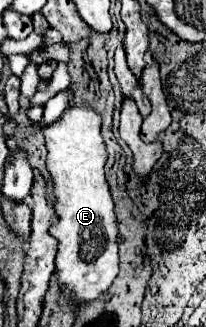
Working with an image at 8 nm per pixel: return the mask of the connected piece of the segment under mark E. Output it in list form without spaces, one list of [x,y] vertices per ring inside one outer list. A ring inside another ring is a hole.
[[[73,104],[63,112],[61,120],[45,128],[45,146],[49,150],[47,170],[55,184],[55,210],[59,214],[59,222],[49,228],[49,234],[59,240],[55,270],[63,294],[73,298],[77,306],[105,292],[119,272],[117,224],[113,198],[103,172],[107,152],[99,128],[99,114],[89,106],[77,108]]]

